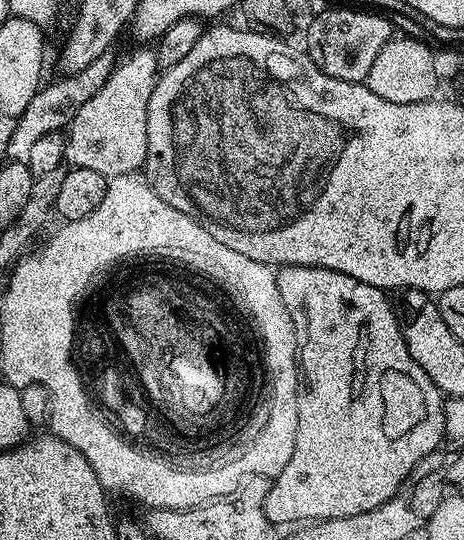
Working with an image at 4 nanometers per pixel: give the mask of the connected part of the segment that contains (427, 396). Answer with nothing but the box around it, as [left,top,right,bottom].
[262,264,446,524]

